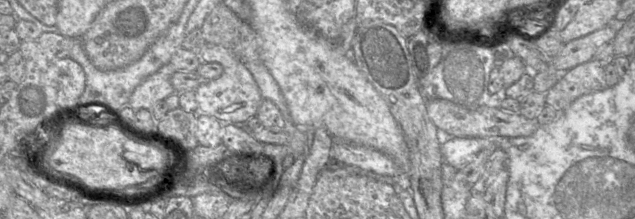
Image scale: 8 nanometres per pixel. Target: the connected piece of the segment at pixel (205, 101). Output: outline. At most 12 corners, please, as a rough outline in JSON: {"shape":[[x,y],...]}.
{"shape":[[205,44],[202,62],[220,77],[196,90],[198,109],[222,124],[244,127],[263,96],[244,62]]}

